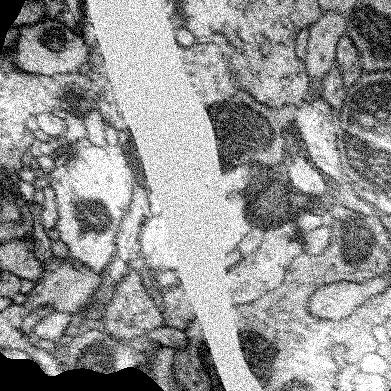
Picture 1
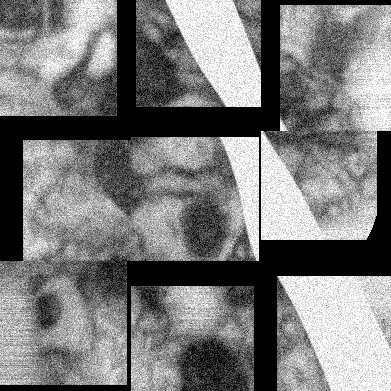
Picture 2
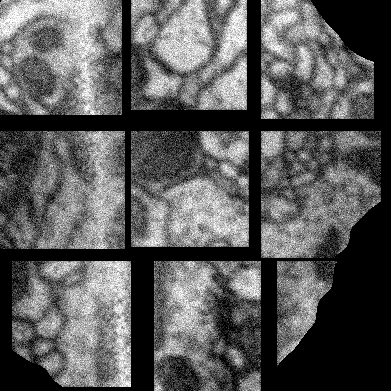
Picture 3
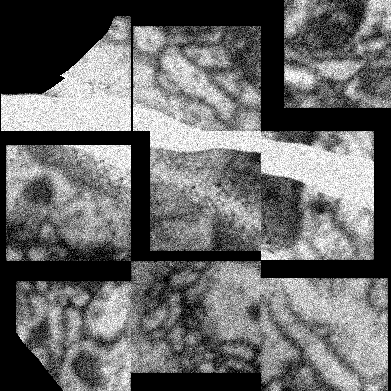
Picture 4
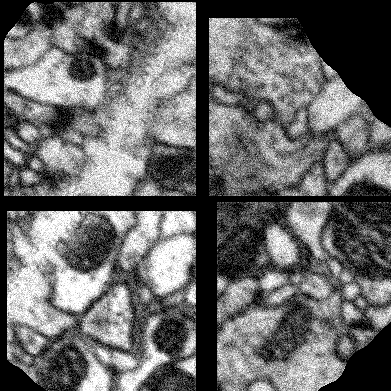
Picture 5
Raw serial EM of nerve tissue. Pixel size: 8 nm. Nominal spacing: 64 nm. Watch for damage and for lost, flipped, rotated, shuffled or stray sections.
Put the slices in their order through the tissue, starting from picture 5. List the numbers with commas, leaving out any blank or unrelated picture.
5, 2, 1, 4, 3

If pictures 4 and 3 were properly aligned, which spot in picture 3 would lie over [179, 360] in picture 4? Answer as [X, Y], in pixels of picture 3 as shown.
[316, 173]

